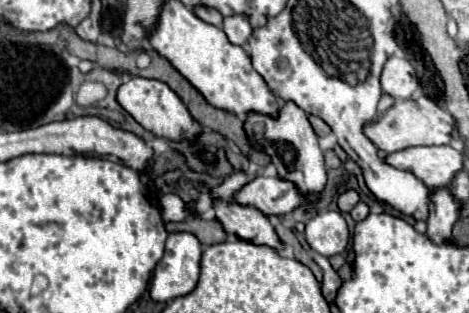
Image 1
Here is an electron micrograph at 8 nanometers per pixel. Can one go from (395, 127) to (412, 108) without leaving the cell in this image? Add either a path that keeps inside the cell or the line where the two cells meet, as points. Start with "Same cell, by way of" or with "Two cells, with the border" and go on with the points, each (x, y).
Same cell, by way of (405, 118)

